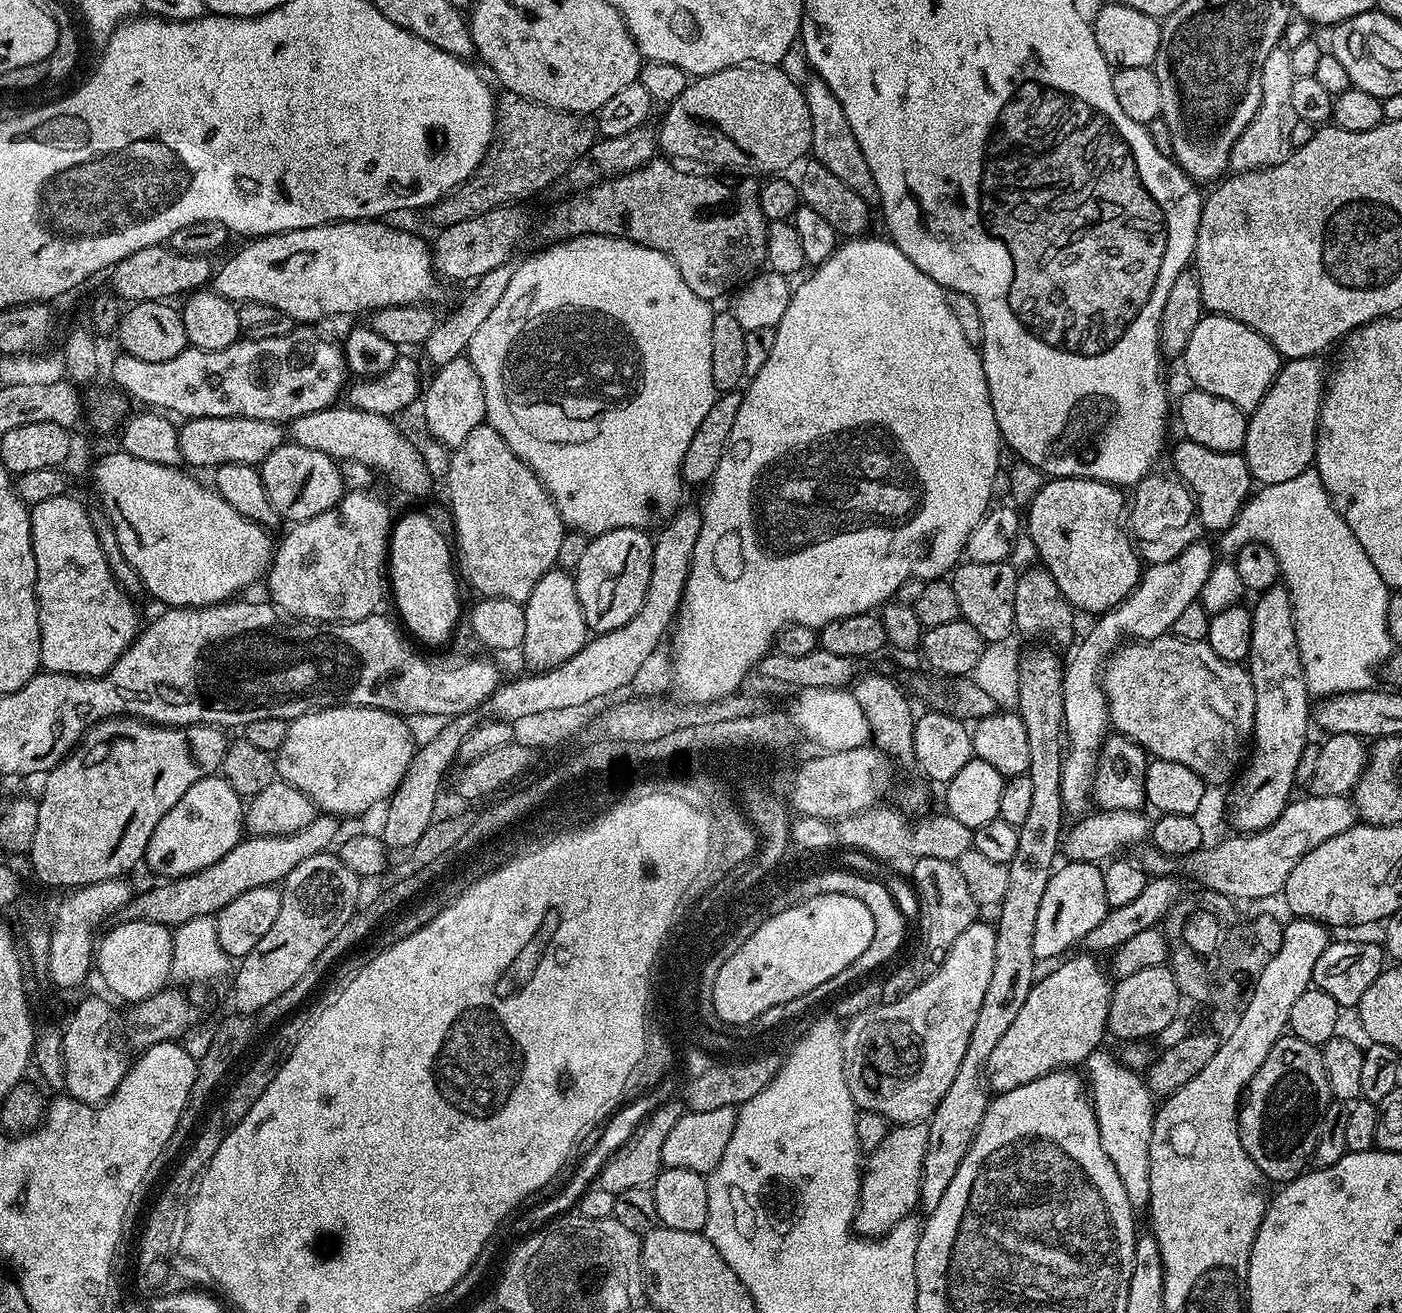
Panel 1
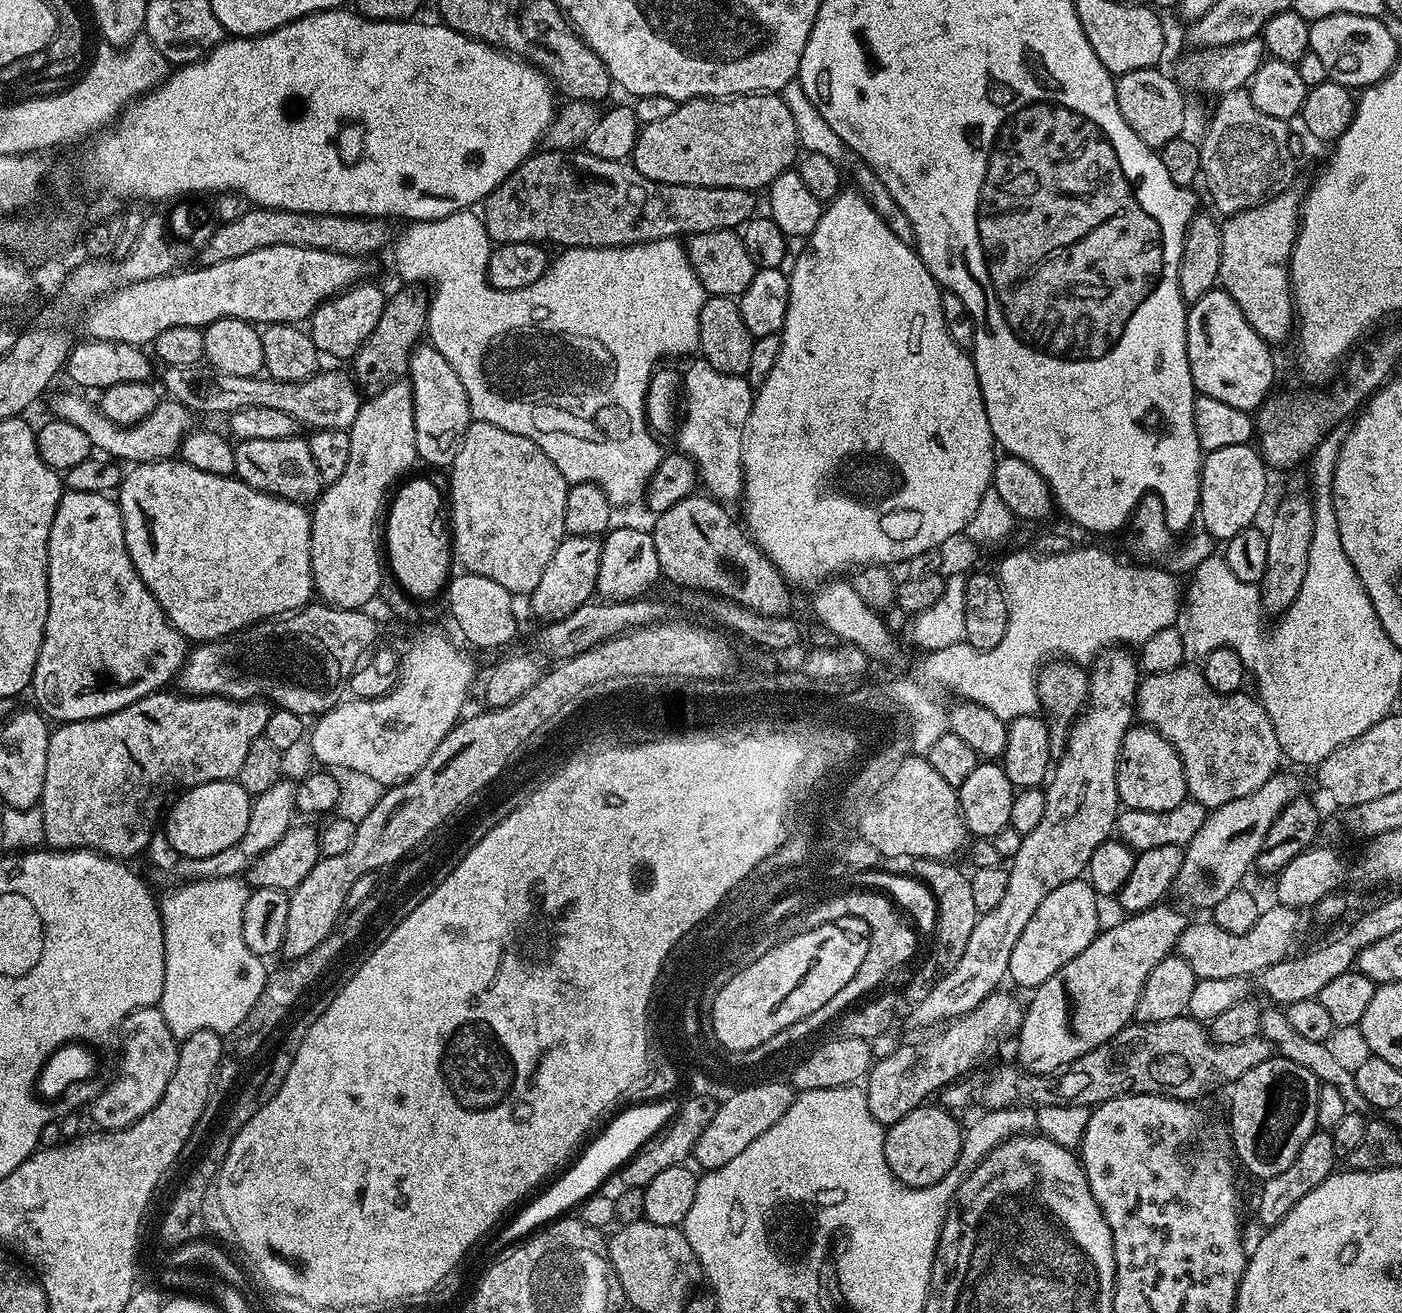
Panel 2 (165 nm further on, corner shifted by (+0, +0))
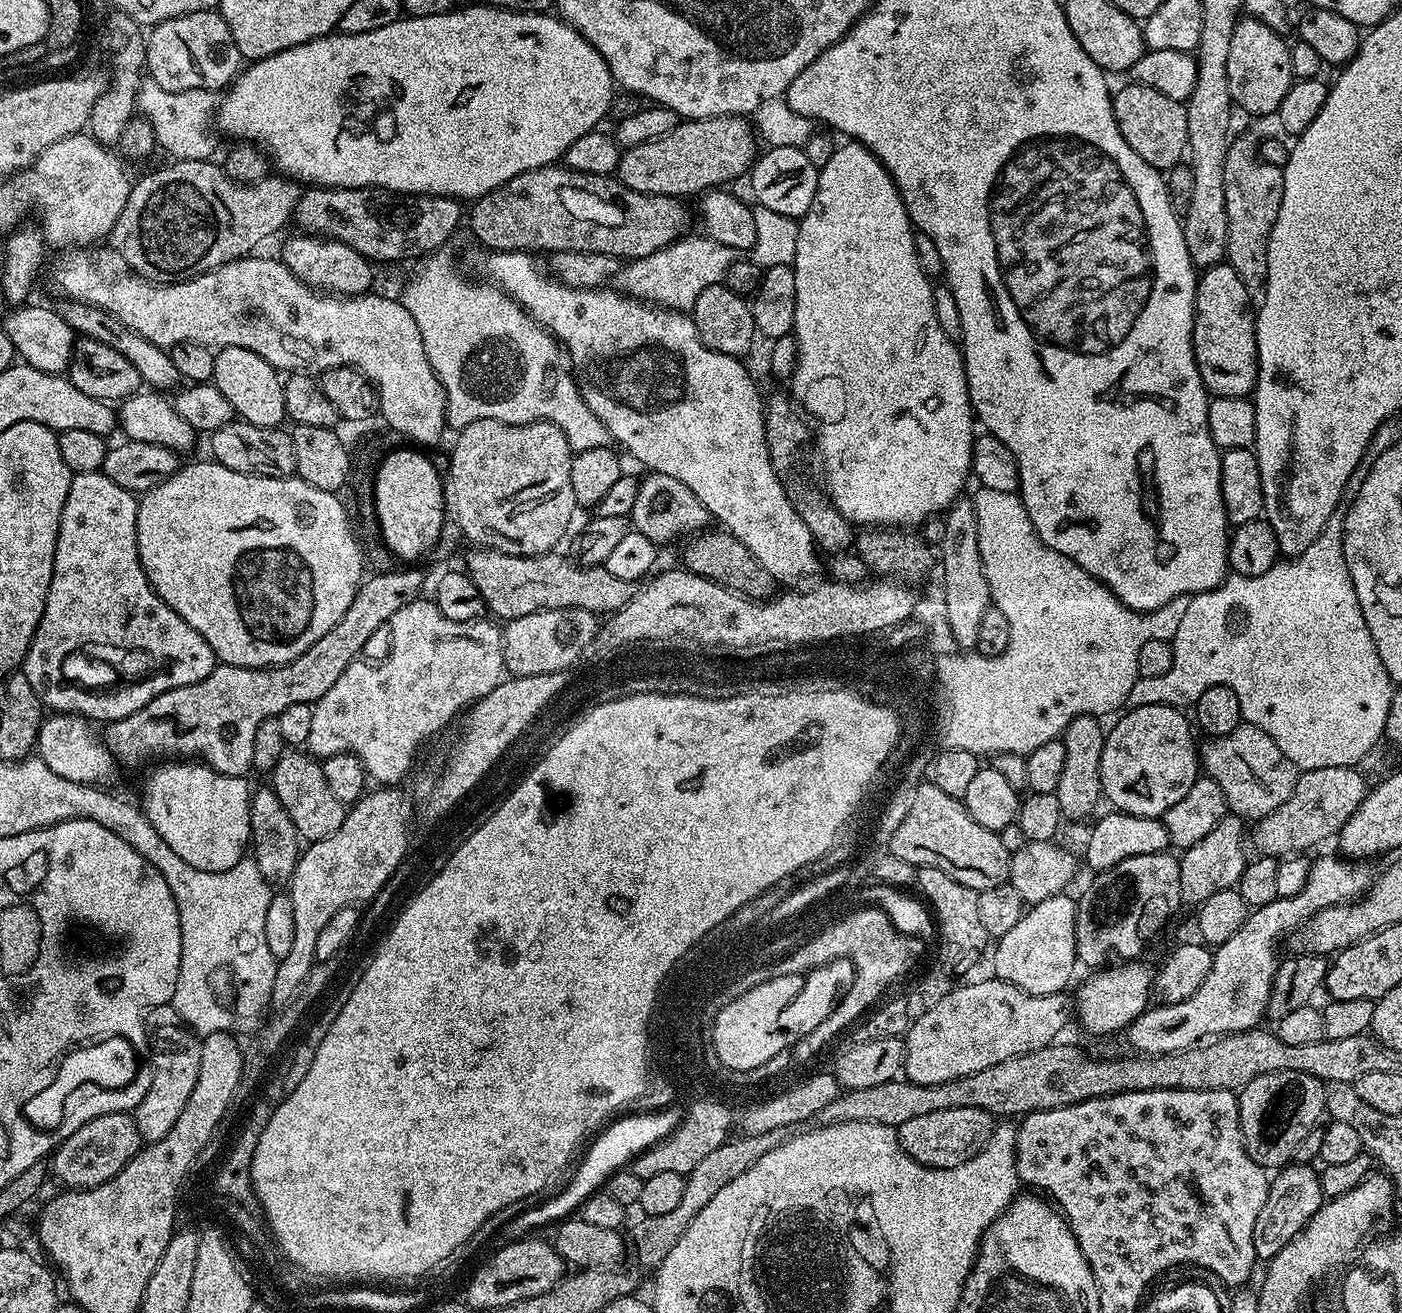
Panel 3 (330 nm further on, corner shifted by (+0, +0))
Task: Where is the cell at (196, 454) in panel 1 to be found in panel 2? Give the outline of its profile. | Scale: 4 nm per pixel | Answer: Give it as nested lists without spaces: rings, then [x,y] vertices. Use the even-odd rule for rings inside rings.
[[[79,391],[60,392],[53,402],[52,408],[55,419],[62,422],[70,422],[70,426],[78,426],[78,430],[86,433],[90,438],[93,449],[105,457],[117,462],[125,462],[135,466],[137,464],[154,464],[157,460],[171,460],[180,451],[180,443],[189,432],[193,431],[194,413],[186,406],[182,406],[177,400],[171,398],[161,399],[154,406],[154,410],[146,418],[139,420],[137,424],[115,424],[106,418],[106,414],[100,412],[99,407],[87,400],[87,395]]]

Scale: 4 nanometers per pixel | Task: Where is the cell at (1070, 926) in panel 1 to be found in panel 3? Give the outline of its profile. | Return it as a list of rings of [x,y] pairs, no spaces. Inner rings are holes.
[[[1068,894],[1046,898],[1037,904],[1031,905],[1017,924],[1006,934],[1002,934],[995,941],[991,958],[996,971],[995,979],[1005,980],[1030,994],[1054,994],[1064,992],[1067,984],[1072,980],[1072,971],[1078,968],[1076,958],[1076,910],[1078,904],[1071,900]]]

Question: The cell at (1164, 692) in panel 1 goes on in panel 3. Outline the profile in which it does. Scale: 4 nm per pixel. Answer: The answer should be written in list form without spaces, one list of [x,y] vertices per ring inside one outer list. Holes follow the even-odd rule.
[[[1241,722],[1230,734],[1205,739],[1202,744],[1202,768],[1206,776],[1221,787],[1227,811],[1248,822],[1274,814],[1296,789],[1298,769],[1278,750],[1274,738],[1252,724]]]

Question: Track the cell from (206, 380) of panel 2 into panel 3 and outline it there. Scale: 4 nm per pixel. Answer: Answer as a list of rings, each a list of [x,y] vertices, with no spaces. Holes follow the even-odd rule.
[[[64,298],[61,301],[61,304],[58,304],[60,317],[68,323],[73,333],[90,340],[97,340],[118,350],[118,354],[122,354],[122,358],[127,358],[134,365],[134,370],[138,370],[141,381],[149,389],[165,390],[164,388],[172,387],[175,389],[181,383],[178,370],[174,366],[174,362],[170,362],[170,354],[167,350],[154,346],[152,342],[142,338],[140,334],[130,330],[122,322],[118,322],[118,318],[114,318],[111,312],[103,312],[101,308],[81,304],[79,300]]]

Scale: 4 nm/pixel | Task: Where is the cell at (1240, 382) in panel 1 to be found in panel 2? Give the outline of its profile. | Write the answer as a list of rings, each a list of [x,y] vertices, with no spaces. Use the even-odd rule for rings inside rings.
[[[1217,286],[1211,288],[1198,302],[1188,308],[1188,333],[1186,334],[1186,350],[1190,362],[1192,384],[1201,396],[1218,398],[1218,402],[1227,402],[1238,410],[1249,414],[1255,413],[1269,399],[1268,391],[1276,380],[1276,364],[1272,361],[1273,349],[1268,341],[1261,338],[1252,329],[1250,322],[1242,314],[1242,310],[1230,298],[1230,294]]]

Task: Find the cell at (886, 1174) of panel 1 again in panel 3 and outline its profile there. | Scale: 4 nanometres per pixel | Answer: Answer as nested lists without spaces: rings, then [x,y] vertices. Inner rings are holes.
[[[958,1106],[958,1110],[934,1110],[930,1114],[922,1114],[918,1118],[910,1118],[910,1122],[902,1122],[898,1129],[900,1148],[910,1154],[914,1162],[931,1168],[953,1168],[962,1166],[962,1162],[970,1162],[990,1142],[990,1134],[994,1127],[991,1112],[978,1110],[970,1106]]]

